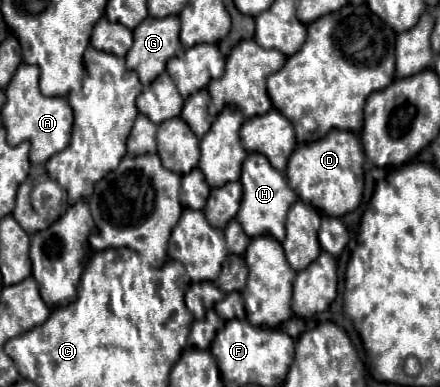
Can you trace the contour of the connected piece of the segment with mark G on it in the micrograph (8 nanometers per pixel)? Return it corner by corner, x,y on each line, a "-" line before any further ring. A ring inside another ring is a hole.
145,18
133,30
133,46
129,48
125,62
139,74
143,86
149,86
163,70
169,58
177,56
183,46
179,42
179,18

